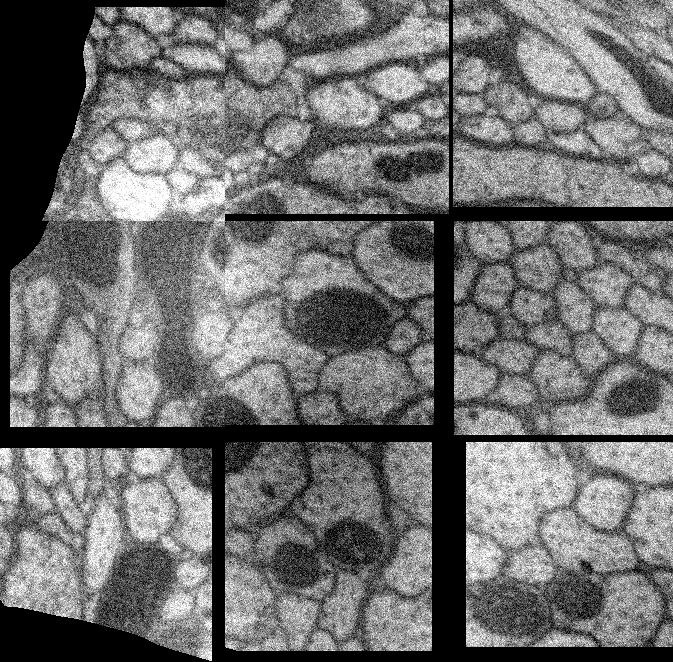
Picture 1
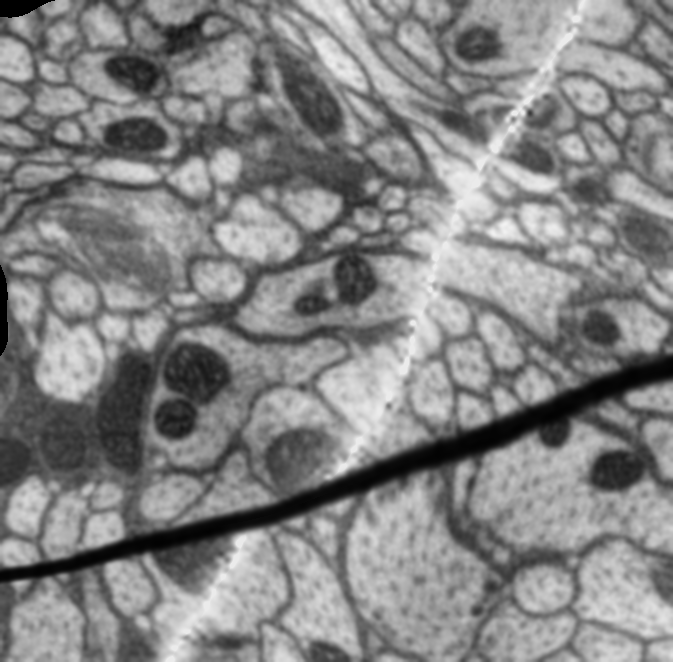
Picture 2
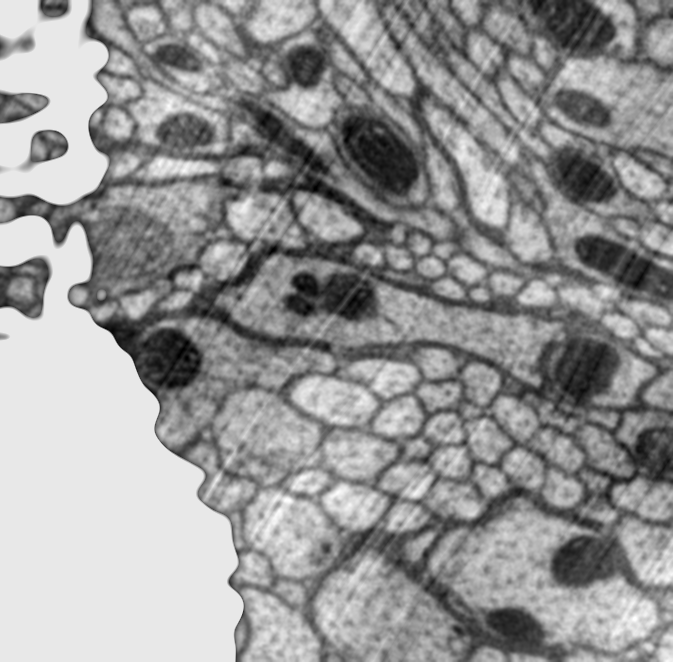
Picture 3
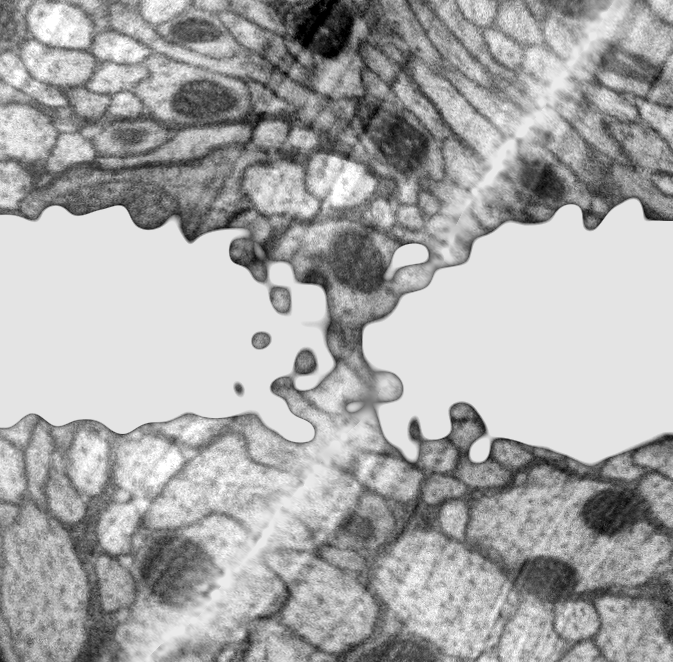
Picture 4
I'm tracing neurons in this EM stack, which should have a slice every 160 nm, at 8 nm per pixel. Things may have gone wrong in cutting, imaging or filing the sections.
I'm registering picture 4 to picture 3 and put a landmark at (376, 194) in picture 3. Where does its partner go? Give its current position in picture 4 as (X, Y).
(390, 157)

